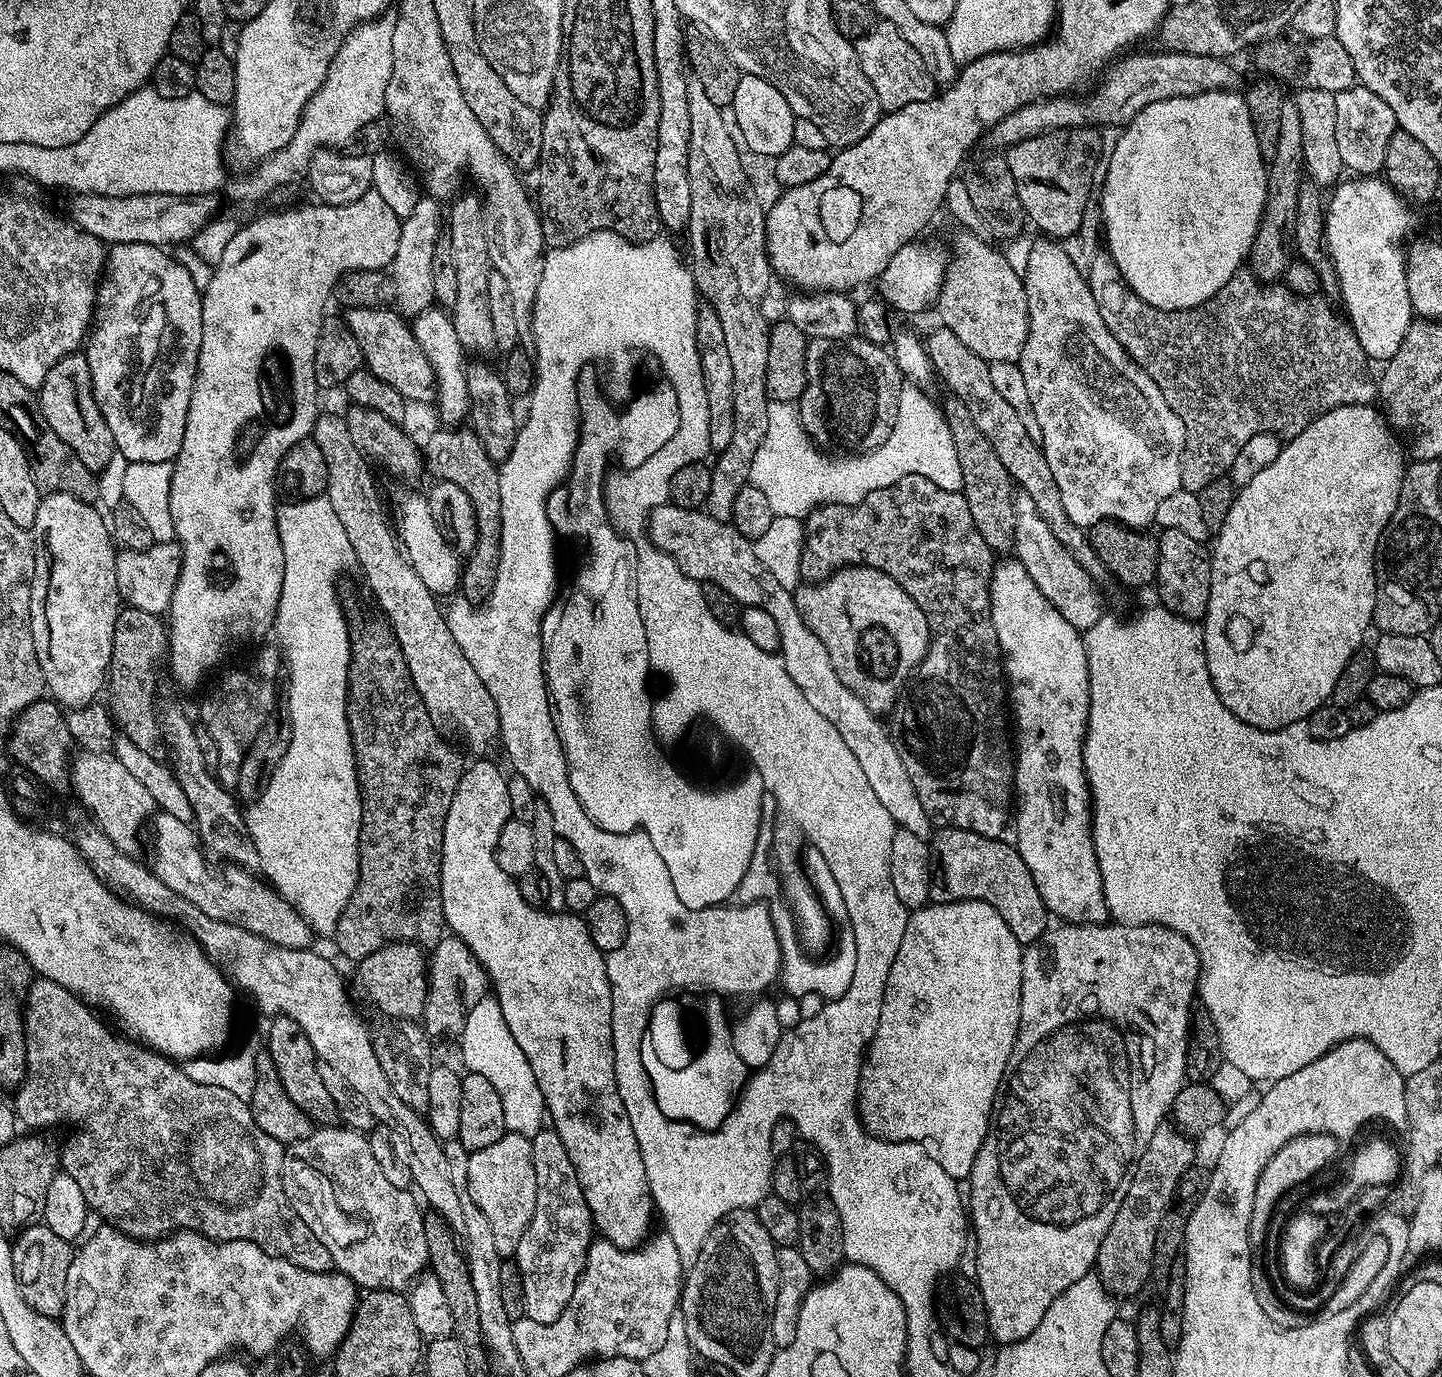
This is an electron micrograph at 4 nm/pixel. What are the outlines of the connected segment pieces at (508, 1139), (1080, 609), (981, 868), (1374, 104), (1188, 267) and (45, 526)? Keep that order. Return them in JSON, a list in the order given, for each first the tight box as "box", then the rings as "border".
[{"box":[468,1131,538,1258],"border":[[[505,1131],[498,1142],[471,1153],[468,1158],[468,1185],[474,1202],[478,1202],[478,1210],[482,1210],[482,1214],[486,1214],[486,1222],[490,1222],[494,1250],[498,1250],[501,1258],[515,1257],[518,1242],[522,1242],[522,1234],[526,1234],[530,1226],[538,1194],[531,1139],[517,1132]]]},{"box":[1015,491,1106,630],"border":[[[1017,491],[1015,505],[1015,559],[1020,560],[1022,566],[1026,566],[1026,574],[1034,578],[1034,586],[1038,586],[1042,594],[1046,594],[1050,606],[1054,606],[1054,610],[1058,610],[1058,614],[1062,614],[1062,618],[1066,618],[1070,626],[1081,630],[1094,626],[1094,622],[1098,622],[1098,618],[1106,612],[1103,602],[1100,601],[1100,592],[1096,589],[1099,588],[1097,581],[1077,562],[1074,554],[1070,554],[1070,550],[1066,550],[1066,546],[1062,546],[1062,542],[1054,538],[1054,530],[1050,530],[1042,514],[1038,514],[1030,494]]]},{"box":[930,828,1050,946],"border":[[[936,828],[930,837],[930,851],[935,875],[939,879],[941,876],[944,884],[933,883],[931,899],[938,904],[959,900],[986,902],[1002,914],[1014,938],[1027,946],[1048,931],[1050,913],[1042,902],[1042,894],[1038,894],[1038,886],[1034,886],[1034,878],[1030,878],[1030,870],[1026,870],[1026,862],[1022,862],[1016,847],[1006,841],[986,838],[970,830]]]},{"box":[1334,86,1398,177],"border":[[[1353,86],[1335,93],[1334,107],[1336,140],[1345,169],[1357,177],[1383,173],[1386,148],[1398,129],[1394,110],[1390,110],[1390,106],[1386,106],[1378,94],[1363,86]]]},{"box":[1098,90,1268,312],"border":[[[1221,90],[1219,92],[1199,92],[1193,96],[1179,96],[1178,98],[1166,98],[1162,102],[1154,102],[1150,106],[1146,106],[1146,110],[1142,110],[1130,121],[1123,125],[1120,137],[1116,140],[1116,145],[1112,148],[1112,153],[1107,153],[1106,164],[1108,160],[1108,173],[1104,176],[1104,185],[1099,185],[1098,200],[1100,196],[1100,216],[1104,219],[1104,240],[1106,251],[1112,257],[1112,261],[1116,263],[1116,269],[1120,272],[1120,277],[1125,280],[1129,288],[1134,294],[1138,294],[1138,298],[1142,298],[1142,302],[1146,302],[1150,306],[1154,306],[1163,312],[1181,312],[1187,308],[1196,308],[1199,304],[1204,304],[1213,296],[1218,294],[1218,290],[1222,290],[1222,286],[1226,286],[1226,282],[1230,281],[1231,276],[1242,268],[1246,257],[1249,255],[1252,243],[1255,240],[1255,234],[1260,229],[1260,220],[1263,218],[1264,204],[1267,202],[1267,180],[1268,168],[1266,167],[1266,157],[1258,150],[1258,138],[1254,134],[1254,126],[1250,122],[1250,110],[1246,106],[1243,95],[1236,90]]]},{"box":[30,492,122,709],"border":[[[49,492],[43,497],[38,506],[38,518],[36,519],[35,531],[44,535],[44,548],[48,551],[48,589],[44,592],[44,613],[40,610],[33,610],[30,614],[30,622],[32,623],[32,637],[34,638],[34,650],[38,654],[38,666],[42,666],[42,674],[44,675],[44,686],[47,695],[55,700],[57,704],[65,709],[84,708],[85,705],[93,703],[97,699],[96,696],[101,695],[102,689],[106,684],[108,674],[108,663],[112,657],[112,643],[114,642],[114,622],[118,618],[122,607],[120,591],[118,590],[118,578],[116,577],[116,553],[117,545],[114,543],[114,537],[110,531],[110,524],[107,519],[100,517],[101,509],[99,507],[82,502],[78,498],[74,498],[70,494],[62,494],[61,492]]]}]

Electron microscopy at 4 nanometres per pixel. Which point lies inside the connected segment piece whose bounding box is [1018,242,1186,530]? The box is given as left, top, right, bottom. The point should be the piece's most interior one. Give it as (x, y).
(1114, 446)

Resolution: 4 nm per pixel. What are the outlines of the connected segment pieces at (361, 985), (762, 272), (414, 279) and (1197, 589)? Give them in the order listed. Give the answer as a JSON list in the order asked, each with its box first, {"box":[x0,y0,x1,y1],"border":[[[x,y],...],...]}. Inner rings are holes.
[{"box":[356,942,428,1022],"border":[[[397,942],[382,946],[371,952],[365,960],[359,961],[356,968],[356,988],[384,1016],[393,1016],[396,1022],[412,1022],[423,1017],[424,1004],[428,1000],[428,977],[426,975],[426,956],[419,944]]]},{"box":[686,78,774,521],"border":[[[695,78],[687,84],[690,113],[690,154],[687,173],[690,174],[690,218],[686,225],[690,242],[690,267],[695,278],[697,293],[718,315],[726,341],[726,352],[733,365],[734,379],[734,435],[726,450],[717,453],[716,462],[711,465],[710,494],[706,511],[715,520],[731,521],[734,498],[738,490],[749,483],[749,474],[758,446],[766,436],[769,421],[769,394],[766,390],[766,365],[769,358],[770,322],[764,314],[764,300],[774,278],[765,246],[765,205],[762,206],[742,166],[737,139],[731,136],[722,116],[723,109],[713,104],[704,87]]]},{"box":[390,195,442,314],"border":[[[421,195],[420,201],[410,210],[410,214],[403,217],[400,225],[400,241],[398,254],[394,254],[390,265],[392,277],[392,291],[394,304],[401,313],[417,314],[434,304],[434,278],[432,277],[432,263],[434,262],[434,246],[442,240],[442,212],[441,201],[435,196]]]},{"box":[1154,530,1212,621],"border":[[[1163,530],[1159,533],[1160,557],[1158,558],[1158,570],[1154,581],[1154,589],[1160,595],[1159,603],[1169,608],[1174,614],[1178,614],[1187,620],[1203,621],[1208,603],[1210,602],[1210,570],[1212,558],[1209,549],[1201,541],[1182,534],[1182,530]]]}]

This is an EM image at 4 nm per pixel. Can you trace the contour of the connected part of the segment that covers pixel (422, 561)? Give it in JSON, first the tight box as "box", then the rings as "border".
{"box":[394,492,462,596],"border":[[[408,492],[396,504],[394,512],[394,531],[399,539],[401,549],[408,557],[408,563],[414,566],[418,578],[432,593],[442,596],[446,592],[459,589],[462,584],[462,560],[456,557],[456,552],[444,541],[440,533],[441,525],[430,514],[427,495]]]}

